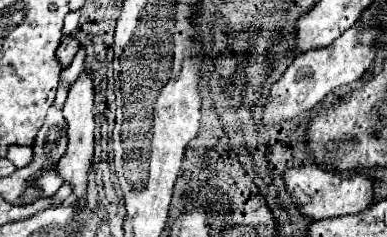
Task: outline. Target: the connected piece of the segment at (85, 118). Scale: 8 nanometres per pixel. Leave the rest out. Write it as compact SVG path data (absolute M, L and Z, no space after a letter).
M82 71L78 79L72 83L68 99L64 103L64 115L68 123L68 135L70 135L70 147L66 149L66 155L58 161L58 171L64 181L70 181L74 187L76 201L80 201L86 195L88 185L88 169L90 159L94 155L94 83L92 83L92 71Z

